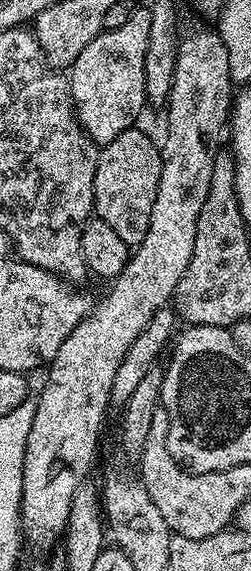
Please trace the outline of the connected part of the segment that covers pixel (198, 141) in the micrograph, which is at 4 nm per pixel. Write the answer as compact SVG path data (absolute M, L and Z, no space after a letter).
M214 29L191 30L188 32L188 34L186 31L186 33L184 33L179 39L179 51L177 52L177 64L175 65L175 79L173 80L173 84L171 85L171 97L165 107L165 113L167 113L167 135L164 136L163 142L161 138L161 153L163 156L163 163L161 164L161 180L157 184L157 200L153 200L153 216L149 216L149 232L145 232L145 240L141 240L141 244L137 247L134 247L133 253L130 255L130 257L128 257L127 263L125 264L125 268L121 273L119 273L118 278L114 279L114 281L110 283L111 291L109 291L108 294L100 300L100 302L98 299L97 305L94 307L94 309L92 309L91 313L81 320L81 324L77 324L77 328L73 328L73 332L69 332L68 338L65 339L65 344L61 344L61 349L58 350L57 356L49 364L49 369L46 371L46 373L48 372L47 379L45 379L43 382L43 391L40 392L39 398L37 397L37 401L35 402L33 428L29 428L29 436L27 437L27 442L23 445L23 479L21 480L21 508L19 509L19 524L23 528L24 543L26 543L28 547L32 546L32 548L35 550L47 550L50 548L51 545L54 544L55 541L57 541L58 543L60 539L64 537L64 531L67 528L67 521L69 520L70 516L70 505L73 503L73 496L75 496L77 490L88 481L89 476L87 476L87 473L90 472L91 465L93 465L95 462L95 449L97 449L99 446L99 437L101 437L103 434L103 421L106 420L107 410L109 411L109 407L111 406L111 389L113 388L113 376L117 376L117 367L121 364L121 360L125 360L125 352L129 352L129 344L133 344L133 340L137 340L137 336L141 336L141 328L145 328L145 324L149 324L149 320L152 318L152 316L155 315L158 310L164 309L164 307L166 307L168 303L170 303L172 299L174 299L175 290L179 286L181 276L185 276L185 268L189 268L189 260L193 256L193 240L197 240L197 216L201 216L201 204L205 204L205 196L209 196L209 180L213 176L213 164L215 163L215 156L217 151L220 149L219 137L221 137L222 134L224 137L225 131L228 129L229 115L231 113L232 105L233 83L231 80L231 73L229 72L229 52L225 52L225 44L223 43L223 38Z

